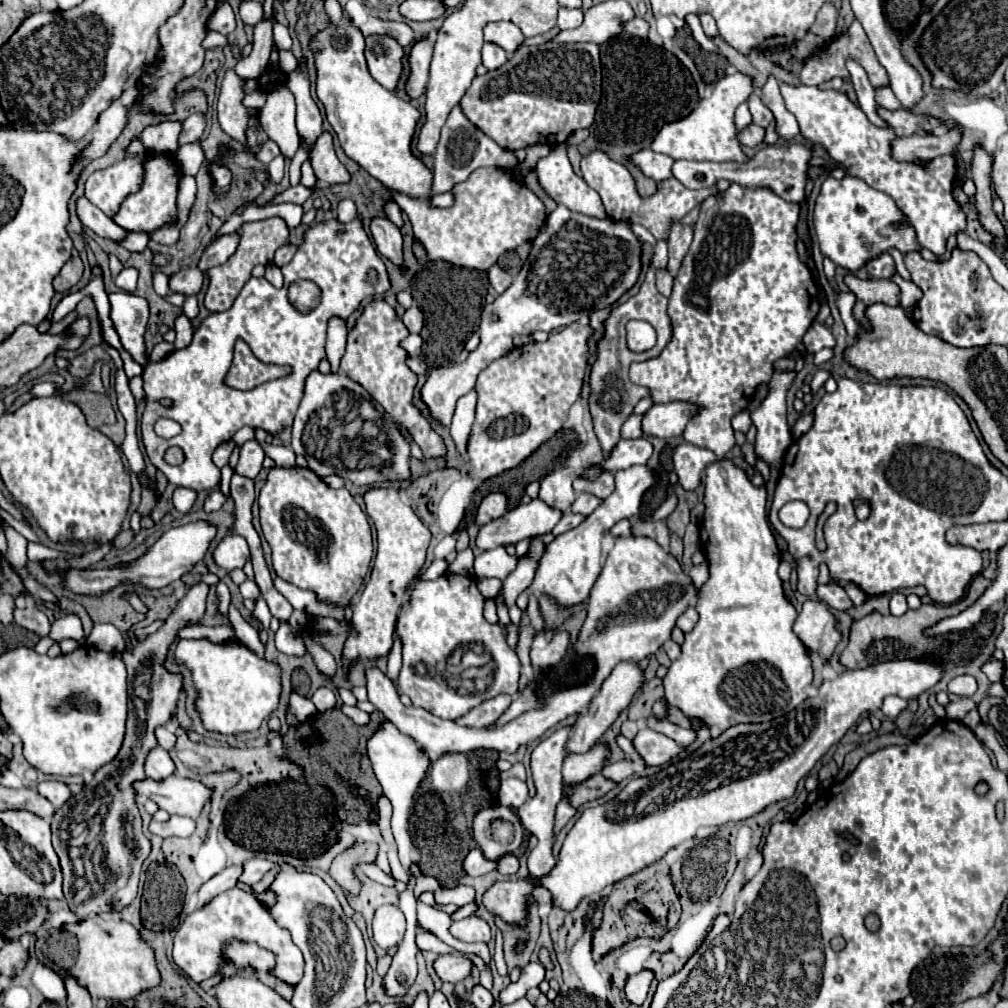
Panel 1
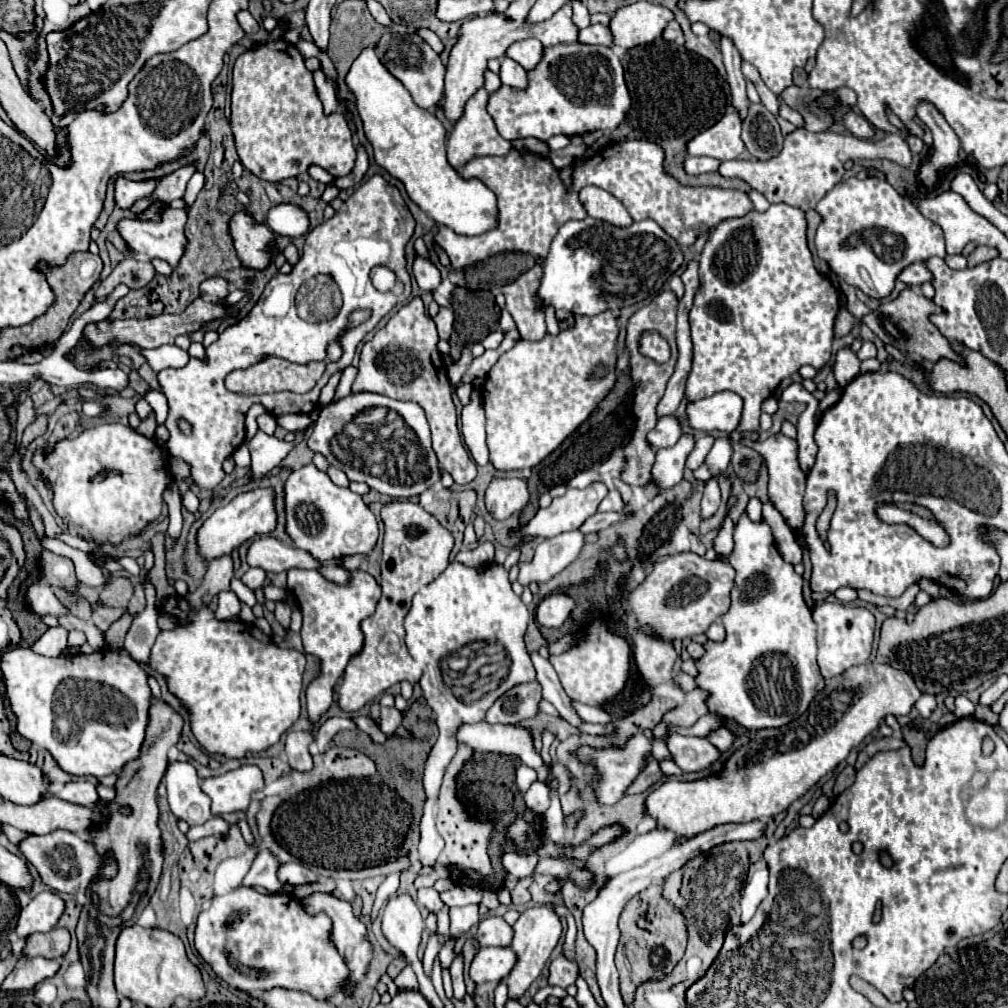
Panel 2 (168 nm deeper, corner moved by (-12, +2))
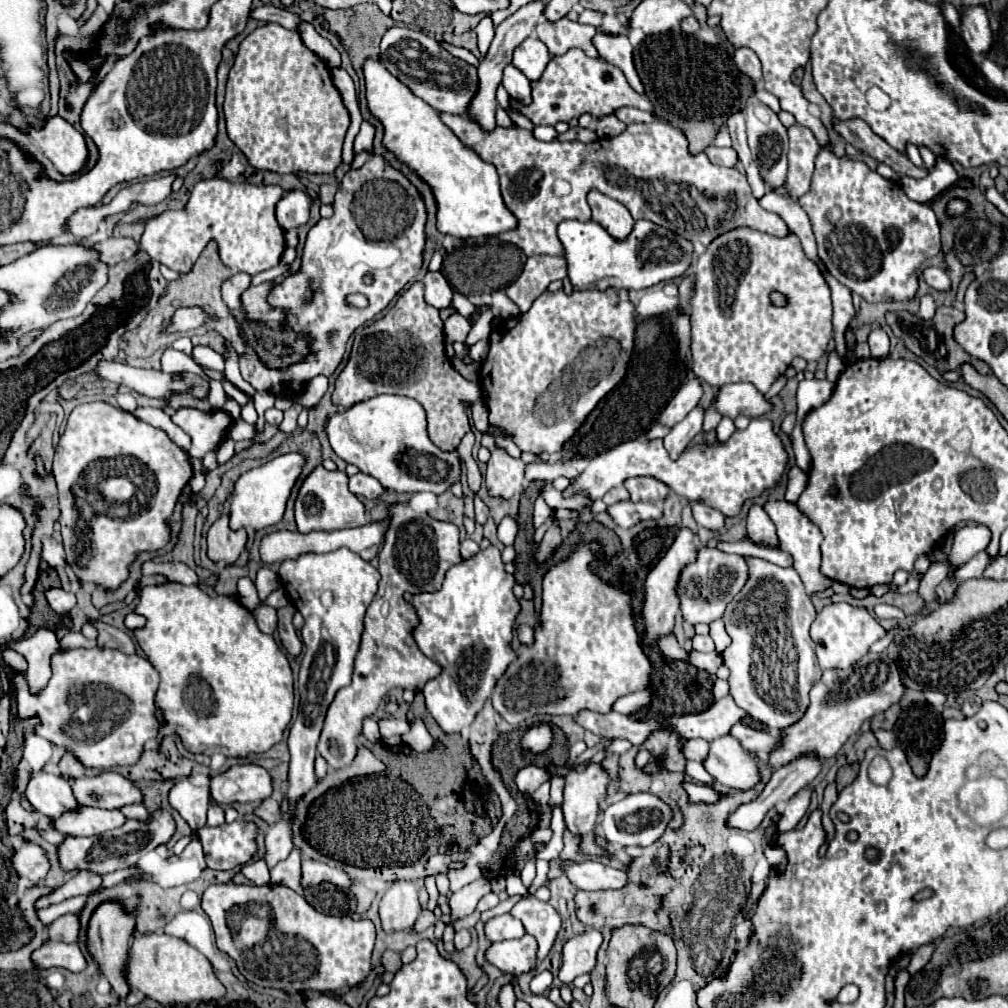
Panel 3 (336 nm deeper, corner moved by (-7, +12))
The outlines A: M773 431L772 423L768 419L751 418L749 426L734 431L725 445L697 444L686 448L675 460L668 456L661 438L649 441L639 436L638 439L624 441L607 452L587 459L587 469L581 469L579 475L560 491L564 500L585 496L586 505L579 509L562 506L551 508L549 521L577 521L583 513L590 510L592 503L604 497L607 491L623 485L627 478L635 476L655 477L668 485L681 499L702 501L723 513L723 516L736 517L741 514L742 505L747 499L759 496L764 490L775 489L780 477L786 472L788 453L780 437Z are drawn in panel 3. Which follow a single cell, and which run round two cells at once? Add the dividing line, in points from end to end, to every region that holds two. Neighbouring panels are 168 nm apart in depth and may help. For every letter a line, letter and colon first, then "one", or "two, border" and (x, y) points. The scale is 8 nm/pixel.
A: one

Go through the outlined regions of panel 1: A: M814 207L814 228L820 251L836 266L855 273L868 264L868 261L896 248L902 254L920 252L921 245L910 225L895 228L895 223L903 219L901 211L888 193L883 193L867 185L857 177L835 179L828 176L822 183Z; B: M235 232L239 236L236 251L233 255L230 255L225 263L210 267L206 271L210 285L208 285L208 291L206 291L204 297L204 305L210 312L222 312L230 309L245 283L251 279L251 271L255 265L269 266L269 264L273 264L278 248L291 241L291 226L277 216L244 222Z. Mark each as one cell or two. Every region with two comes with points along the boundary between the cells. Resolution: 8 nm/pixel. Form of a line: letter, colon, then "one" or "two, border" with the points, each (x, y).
A: one
B: one

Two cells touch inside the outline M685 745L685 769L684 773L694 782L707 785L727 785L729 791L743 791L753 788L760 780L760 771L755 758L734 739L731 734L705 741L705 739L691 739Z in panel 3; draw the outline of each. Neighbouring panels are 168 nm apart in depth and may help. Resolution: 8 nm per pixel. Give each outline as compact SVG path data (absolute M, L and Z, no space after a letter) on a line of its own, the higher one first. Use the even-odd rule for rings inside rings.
M731 734L709 741L708 757L703 768L713 777L715 784L727 785L729 791L753 788L760 780L755 758Z
M691 739L686 742L684 773L694 782L715 785L713 777L703 768L703 761L708 757L709 743L705 739Z

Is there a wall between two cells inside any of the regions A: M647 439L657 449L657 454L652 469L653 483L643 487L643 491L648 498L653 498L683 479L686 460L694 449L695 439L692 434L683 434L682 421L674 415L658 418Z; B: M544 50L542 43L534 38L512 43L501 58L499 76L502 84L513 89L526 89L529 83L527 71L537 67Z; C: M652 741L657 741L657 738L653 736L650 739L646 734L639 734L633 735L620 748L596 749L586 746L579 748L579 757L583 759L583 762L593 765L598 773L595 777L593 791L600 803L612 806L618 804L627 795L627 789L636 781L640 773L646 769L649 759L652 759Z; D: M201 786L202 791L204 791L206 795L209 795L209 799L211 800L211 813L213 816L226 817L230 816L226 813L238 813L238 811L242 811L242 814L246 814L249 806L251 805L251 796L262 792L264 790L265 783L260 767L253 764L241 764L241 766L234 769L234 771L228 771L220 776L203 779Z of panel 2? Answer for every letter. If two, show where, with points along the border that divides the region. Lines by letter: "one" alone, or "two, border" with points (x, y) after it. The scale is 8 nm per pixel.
A: two, border (683, 434), (671, 446), (660, 447), (657, 450)
B: two, border (505, 56), (515, 60), (526, 72)
C: one
D: one

